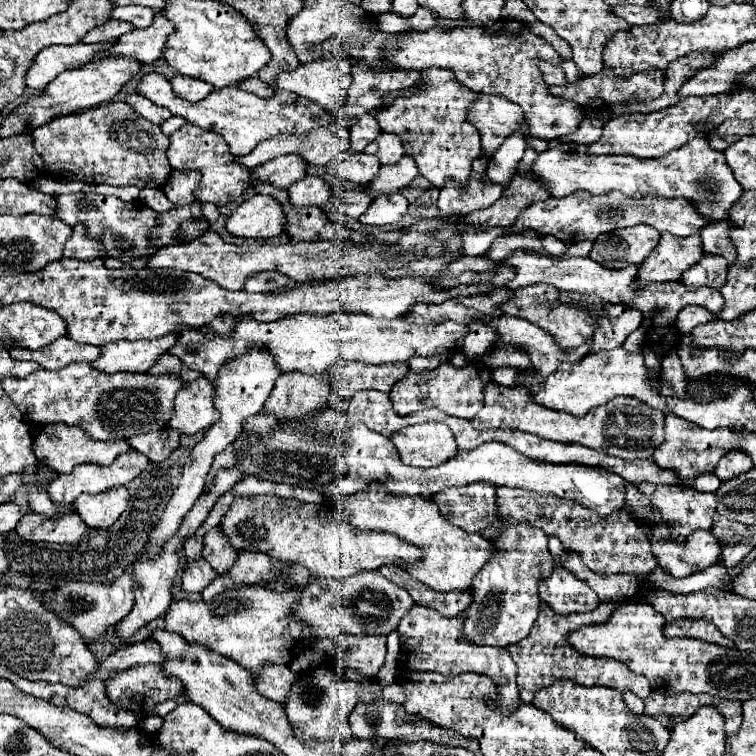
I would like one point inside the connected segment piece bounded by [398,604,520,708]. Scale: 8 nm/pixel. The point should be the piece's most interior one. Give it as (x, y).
(430, 642)

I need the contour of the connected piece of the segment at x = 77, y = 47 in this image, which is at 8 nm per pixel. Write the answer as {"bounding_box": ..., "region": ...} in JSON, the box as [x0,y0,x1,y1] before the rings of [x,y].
{"bounding_box":[26,42,110,90],"region":[[[110,42],[106,44],[56,44],[56,46],[48,46],[44,50],[38,52],[38,56],[34,56],[28,72],[26,72],[26,86],[32,90],[42,90],[46,88],[46,84],[50,80],[54,80],[54,76],[58,76],[64,70],[72,70],[72,68],[80,68],[86,62],[90,62],[90,56],[94,56],[94,52],[102,52],[102,48],[108,48]]]}

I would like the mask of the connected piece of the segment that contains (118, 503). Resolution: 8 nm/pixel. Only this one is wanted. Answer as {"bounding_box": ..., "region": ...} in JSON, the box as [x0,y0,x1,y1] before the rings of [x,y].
{"bounding_box":[74,486,130,528],"region":[[[124,486],[110,488],[96,496],[78,496],[74,508],[90,528],[106,528],[112,526],[126,510],[128,498],[130,496]]]}

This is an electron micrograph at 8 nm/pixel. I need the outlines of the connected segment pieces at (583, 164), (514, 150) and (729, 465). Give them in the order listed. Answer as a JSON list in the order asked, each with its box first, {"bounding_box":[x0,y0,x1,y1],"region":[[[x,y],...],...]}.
[{"bounding_box":[532,138,742,220],"region":[[[694,138],[682,148],[668,152],[660,158],[638,160],[636,156],[594,156],[590,158],[584,146],[564,142],[558,148],[544,150],[532,166],[532,172],[546,184],[552,196],[564,198],[576,190],[588,190],[590,194],[606,194],[620,190],[626,196],[664,196],[686,198],[708,220],[726,220],[730,208],[740,200],[742,186],[734,180],[722,152],[710,148],[706,138]]]},{"bounding_box":[488,130,526,186],"region":[[[514,130],[504,142],[502,146],[498,148],[498,152],[494,152],[492,156],[492,164],[488,168],[488,178],[506,186],[510,182],[510,176],[514,174],[516,170],[516,164],[518,160],[522,158],[524,154],[524,148],[526,148],[526,136],[522,130]]]},{"bounding_box":[714,448,752,480],"region":[[[734,448],[734,450],[730,450],[728,454],[722,456],[722,460],[718,462],[714,472],[718,472],[720,480],[728,480],[728,476],[738,476],[742,472],[748,472],[750,468],[752,468],[750,456],[744,450]]]}]

